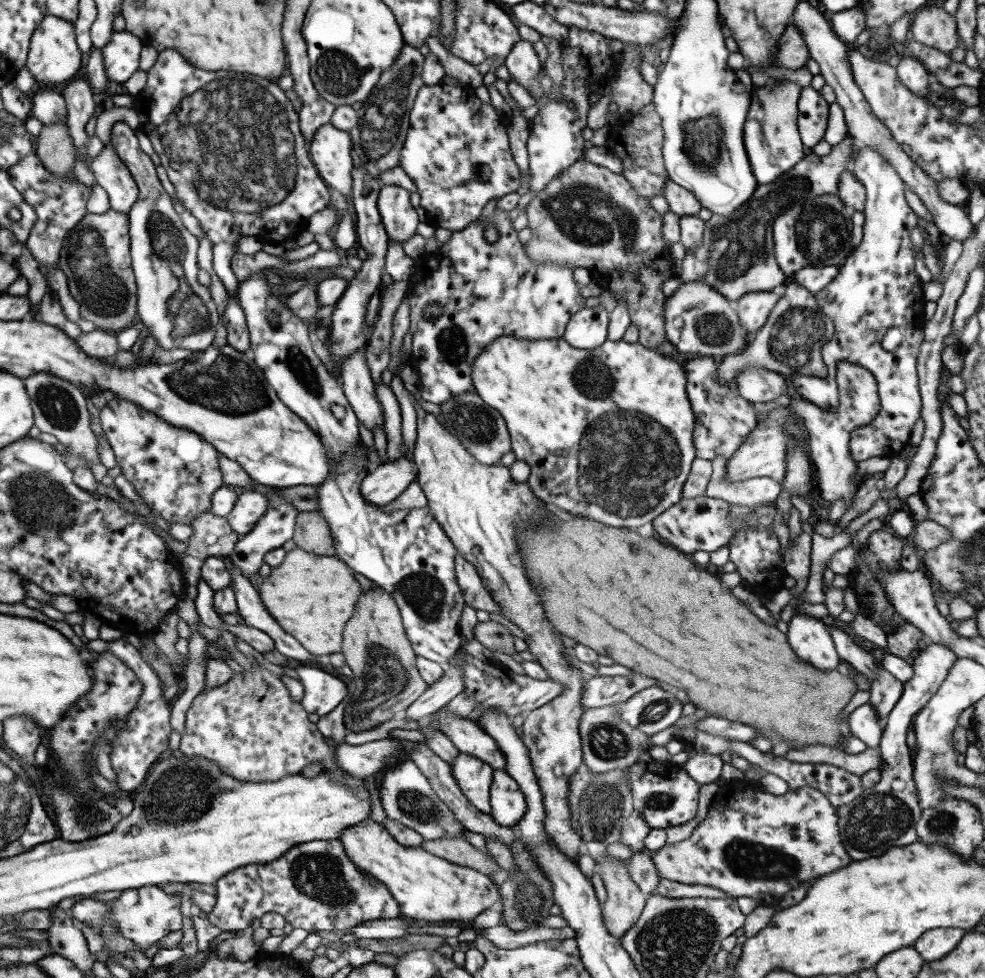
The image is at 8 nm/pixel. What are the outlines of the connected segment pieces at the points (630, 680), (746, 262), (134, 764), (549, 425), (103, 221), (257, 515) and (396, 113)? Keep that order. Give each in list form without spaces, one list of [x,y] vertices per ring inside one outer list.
[[[633,672],[626,676],[595,675],[584,683],[580,703],[587,709],[594,709],[624,703],[644,688],[652,688],[659,683],[649,676]]]
[[[849,133],[840,144],[832,146],[831,153],[826,156],[818,156],[803,145],[803,159],[774,182],[759,184],[752,199],[740,206],[737,212],[734,211],[730,217],[721,217],[714,213],[706,222],[700,245],[694,251],[686,251],[682,260],[680,282],[708,284],[714,290],[720,291],[732,304],[749,292],[781,290],[787,277],[774,255],[773,224],[796,204],[815,200],[823,194],[839,196],[837,188],[840,175],[851,169],[854,161],[852,145],[854,138]]]
[[[123,635],[114,642],[108,642],[100,638],[88,642],[92,642],[90,647],[98,653],[109,650],[116,654],[128,668],[134,671],[144,688],[136,710],[130,714],[130,720],[126,722],[126,728],[122,728],[122,732],[118,732],[115,736],[116,742],[110,748],[110,761],[112,762],[112,769],[116,773],[121,794],[132,795],[144,782],[146,773],[152,768],[152,764],[158,762],[170,751],[171,700],[167,701],[164,698],[158,673],[153,669],[149,660],[136,647],[128,643]]]
[[[502,336],[484,348],[484,352],[475,358],[471,379],[475,393],[492,408],[495,408],[505,420],[511,436],[511,450],[517,460],[523,460],[530,465],[531,473],[528,485],[532,492],[544,502],[556,504],[558,508],[582,514],[586,518],[598,520],[606,526],[616,528],[638,528],[642,524],[653,522],[654,518],[680,502],[683,497],[683,485],[689,476],[691,464],[697,458],[693,441],[695,414],[687,393],[687,378],[683,366],[654,350],[642,347],[639,343],[628,343],[624,340],[612,342],[606,340],[600,347],[589,352],[572,348],[564,338],[552,340],[516,340],[512,336]]]
[[[112,208],[105,214],[87,213],[81,226],[66,236],[59,255],[59,268],[68,277],[71,295],[81,306],[79,309],[81,318],[90,320],[96,329],[103,331],[130,327],[137,315],[137,285],[131,266],[129,222],[129,214],[118,213]]]
[[[245,490],[236,501],[234,508],[227,514],[231,529],[240,537],[247,535],[264,516],[268,499],[258,491]]]
[[[405,44],[397,60],[383,72],[373,91],[367,96],[364,106],[357,110],[359,121],[349,130],[352,143],[353,162],[359,168],[378,179],[382,172],[399,165],[408,129],[410,128],[410,110],[414,104],[418,89],[425,84],[421,74],[425,56],[418,48]]]

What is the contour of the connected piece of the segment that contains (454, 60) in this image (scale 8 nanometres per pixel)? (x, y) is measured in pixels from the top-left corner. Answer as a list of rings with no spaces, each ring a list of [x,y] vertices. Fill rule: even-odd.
[[[434,35],[426,37],[425,44],[442,61],[448,76],[452,76],[460,83],[471,84],[474,88],[484,85],[482,81],[483,67],[470,64],[463,58],[452,56],[452,53],[449,53]]]

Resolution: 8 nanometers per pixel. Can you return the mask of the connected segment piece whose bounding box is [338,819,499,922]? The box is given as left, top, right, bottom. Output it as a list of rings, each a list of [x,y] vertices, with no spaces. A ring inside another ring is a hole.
[[[371,819],[346,829],[338,839],[342,841],[349,859],[361,871],[388,887],[400,905],[403,918],[408,916],[428,922],[472,922],[484,910],[494,908],[499,900],[499,888],[490,876],[473,868],[452,864],[449,860],[426,852],[422,847],[402,846],[382,825]]]

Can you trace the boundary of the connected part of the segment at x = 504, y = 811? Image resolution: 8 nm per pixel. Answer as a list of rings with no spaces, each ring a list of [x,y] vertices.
[[[498,769],[493,772],[489,793],[489,816],[498,825],[514,829],[522,821],[527,809],[527,802],[519,784],[506,771]]]

